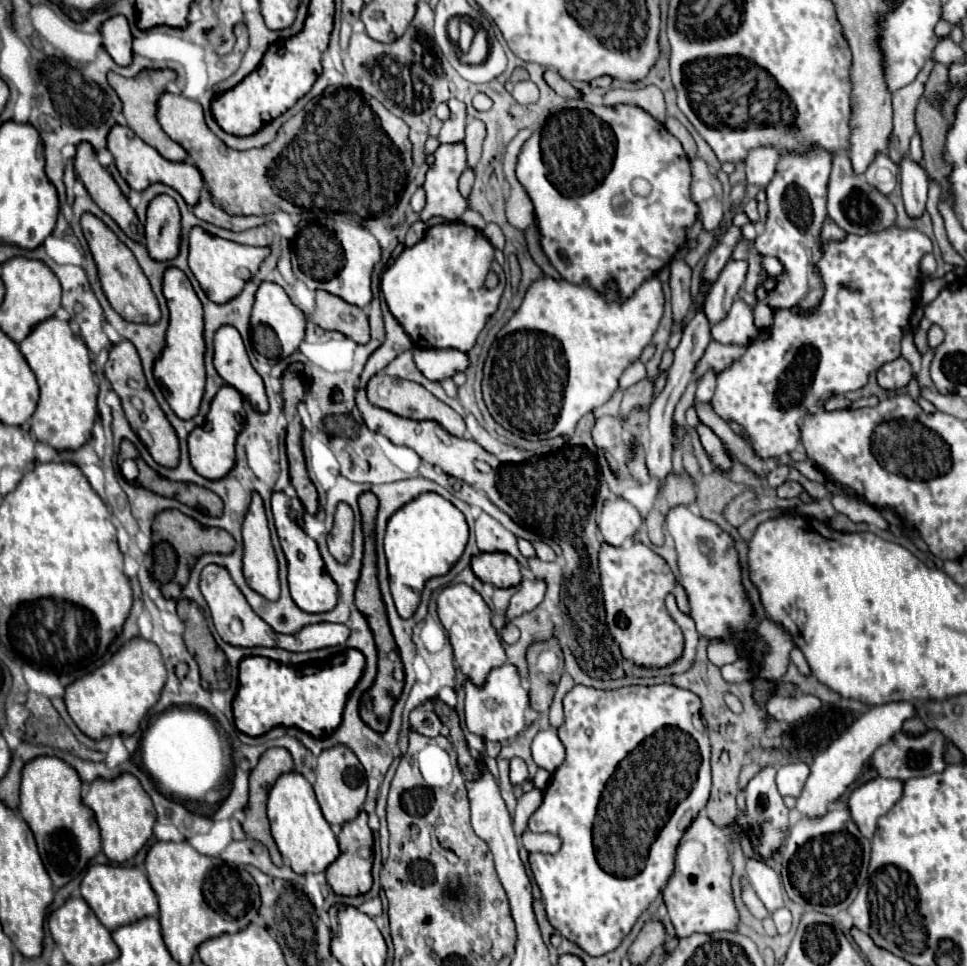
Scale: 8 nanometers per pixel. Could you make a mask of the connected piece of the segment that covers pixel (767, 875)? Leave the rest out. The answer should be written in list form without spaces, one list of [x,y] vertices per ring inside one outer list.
[[[747,861],[747,879],[769,913],[783,907],[783,891],[777,873],[765,861]]]

